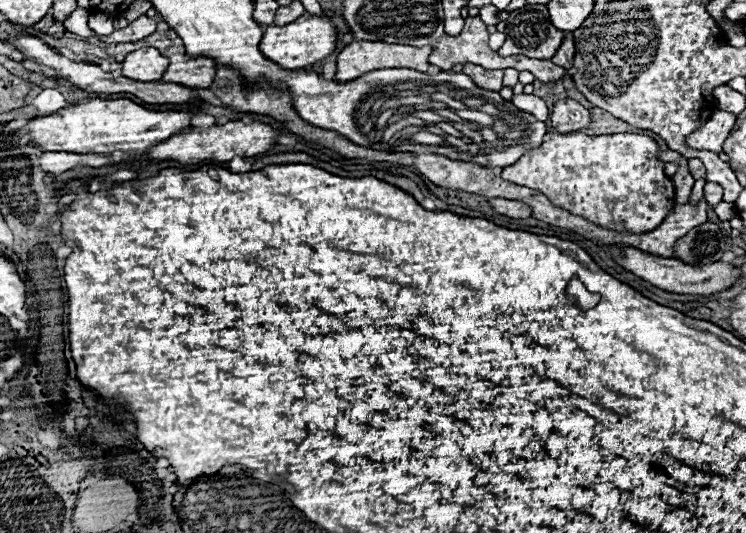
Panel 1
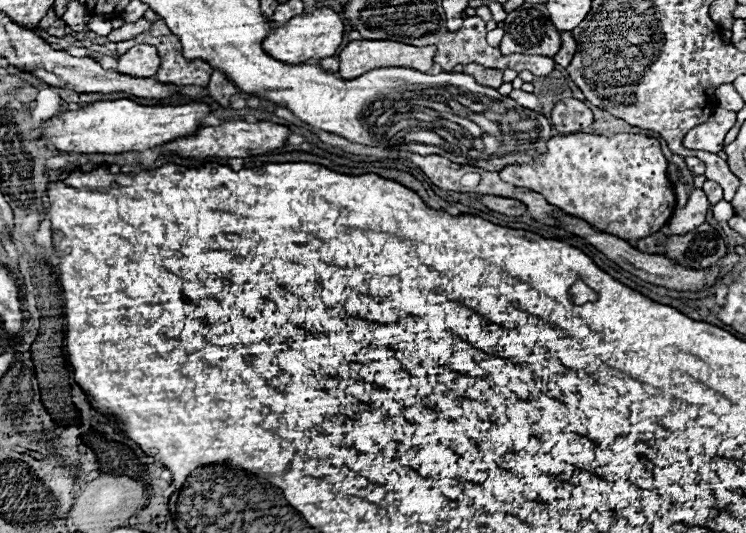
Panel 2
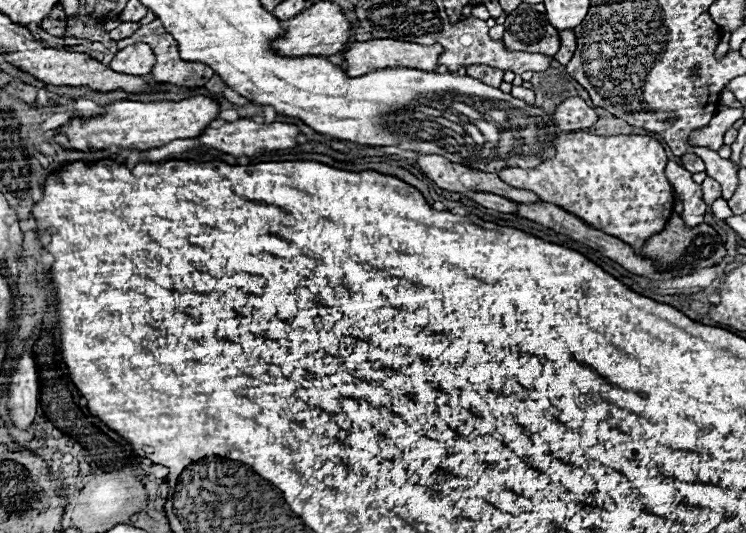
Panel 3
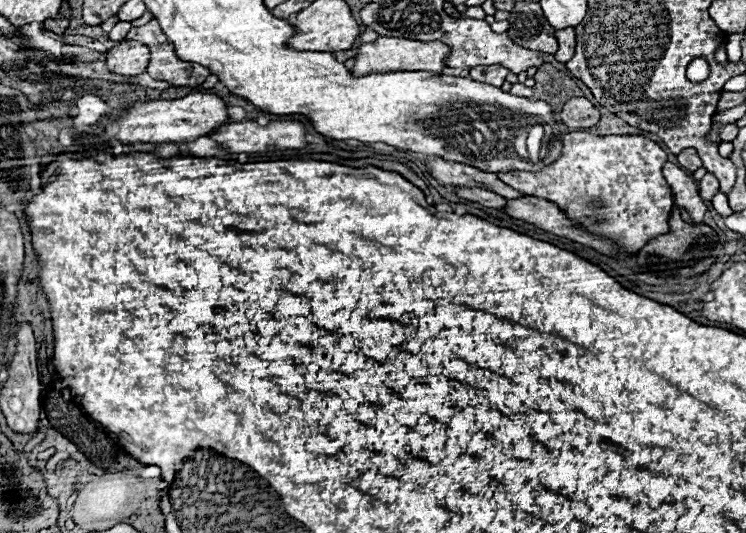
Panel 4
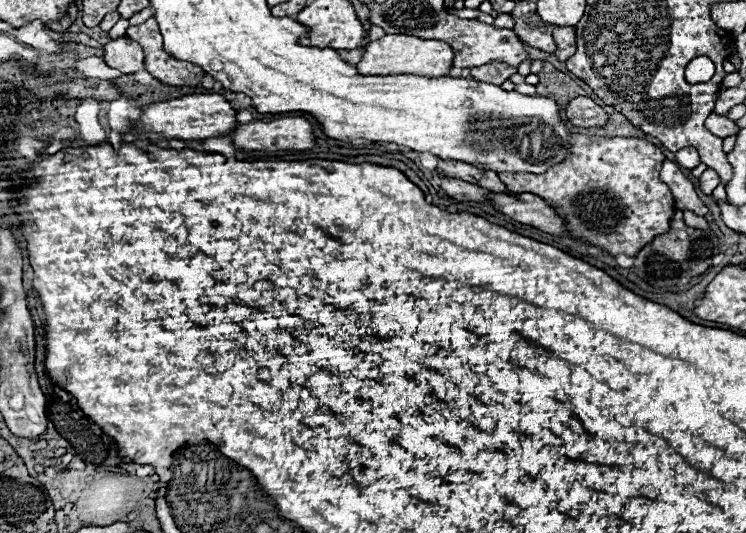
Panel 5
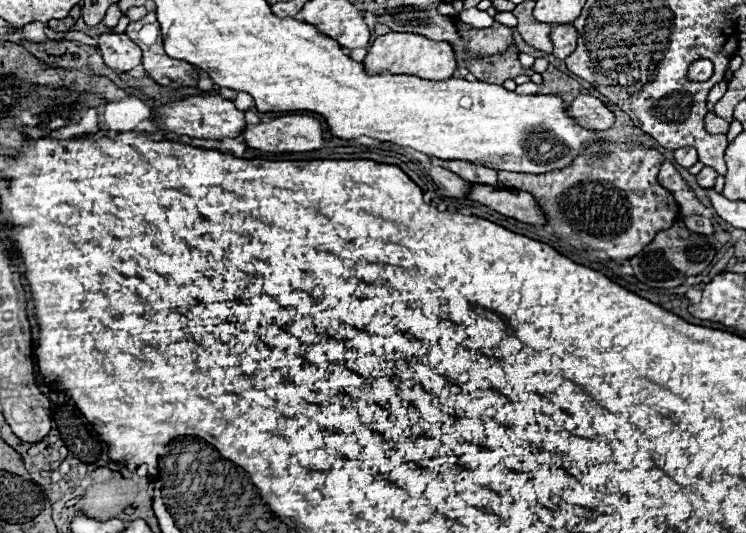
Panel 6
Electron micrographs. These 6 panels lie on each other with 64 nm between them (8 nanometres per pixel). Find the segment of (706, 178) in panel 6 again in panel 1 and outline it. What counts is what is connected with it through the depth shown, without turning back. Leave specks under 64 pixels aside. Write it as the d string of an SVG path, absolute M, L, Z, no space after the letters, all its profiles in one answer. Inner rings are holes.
M706 182L706 186L704 186L704 196L706 196L706 200L708 200L710 206L716 206L718 202L722 202L722 188L720 188L720 184Z

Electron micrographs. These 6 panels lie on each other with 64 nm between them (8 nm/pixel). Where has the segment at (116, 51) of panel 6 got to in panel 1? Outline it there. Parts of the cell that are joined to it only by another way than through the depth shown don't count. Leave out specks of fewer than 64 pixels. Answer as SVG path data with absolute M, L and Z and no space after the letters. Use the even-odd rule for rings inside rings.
M140 48L130 52L122 62L122 76L134 80L160 80L168 60L156 48Z

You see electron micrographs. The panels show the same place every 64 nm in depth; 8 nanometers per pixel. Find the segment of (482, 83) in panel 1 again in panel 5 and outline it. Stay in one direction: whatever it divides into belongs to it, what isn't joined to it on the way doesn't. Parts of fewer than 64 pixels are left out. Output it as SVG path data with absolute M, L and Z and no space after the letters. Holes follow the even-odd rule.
M490 62L490 64L482 64L482 66L474 66L470 68L474 80L480 80L480 82L490 82L490 84L496 84L500 86L502 82L506 82L510 76L514 76L518 72L518 68L506 64L506 62Z

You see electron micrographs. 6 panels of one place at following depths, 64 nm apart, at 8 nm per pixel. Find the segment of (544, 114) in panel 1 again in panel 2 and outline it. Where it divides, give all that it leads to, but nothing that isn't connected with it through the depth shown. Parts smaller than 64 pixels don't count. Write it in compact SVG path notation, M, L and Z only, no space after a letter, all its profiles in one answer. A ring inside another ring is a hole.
M512 90L510 92L510 98L514 98L518 104L522 104L524 108L530 108L530 110L536 110L540 112L540 104L538 104L538 98L532 92L524 92L524 90Z

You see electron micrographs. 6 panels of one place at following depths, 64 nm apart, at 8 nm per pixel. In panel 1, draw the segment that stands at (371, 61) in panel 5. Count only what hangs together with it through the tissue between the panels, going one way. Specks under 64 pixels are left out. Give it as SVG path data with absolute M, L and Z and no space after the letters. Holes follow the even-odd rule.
M358 40L348 44L338 54L336 80L354 80L364 72L372 72L378 68L412 68L418 72L428 72L430 50L430 46L414 48L404 44Z

